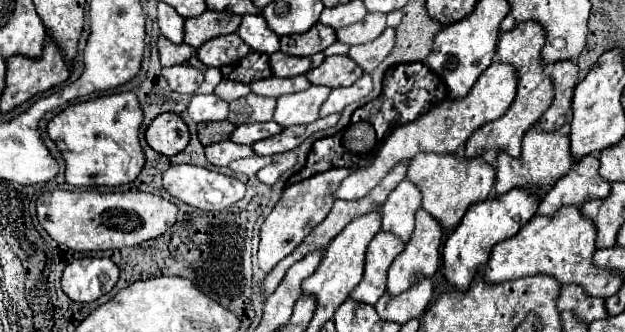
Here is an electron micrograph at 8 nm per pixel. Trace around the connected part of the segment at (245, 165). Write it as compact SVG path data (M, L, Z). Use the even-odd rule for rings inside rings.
M252 155L252 157L246 157L246 159L236 159L236 161L232 161L228 167L230 167L230 171L234 171L234 173L240 173L240 175L256 175L262 167L266 167L266 165L270 165L270 161L272 161L272 157L260 157L260 155Z

